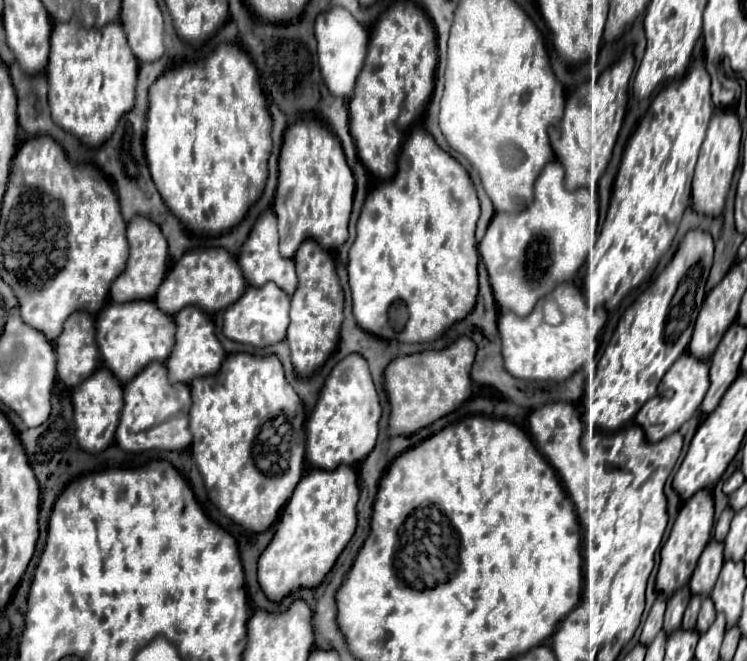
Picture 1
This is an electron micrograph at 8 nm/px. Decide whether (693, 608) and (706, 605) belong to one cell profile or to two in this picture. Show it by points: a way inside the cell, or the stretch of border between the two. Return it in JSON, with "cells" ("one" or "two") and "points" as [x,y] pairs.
{"cells":"two","points":[[694,630],[696,628],[696,621],[700,612],[702,599]]}

